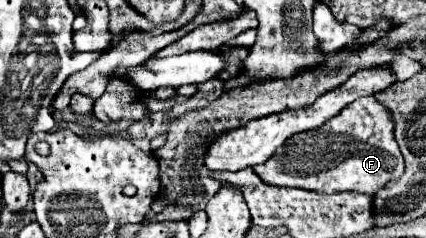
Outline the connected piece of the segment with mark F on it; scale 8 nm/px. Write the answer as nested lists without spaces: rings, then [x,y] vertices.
[[[361,97],[319,129],[297,133],[285,141],[269,161],[253,165],[251,169],[263,183],[275,187],[307,189],[315,193],[377,193],[389,179],[401,175],[405,161],[393,135],[391,111],[375,101],[375,97]]]

